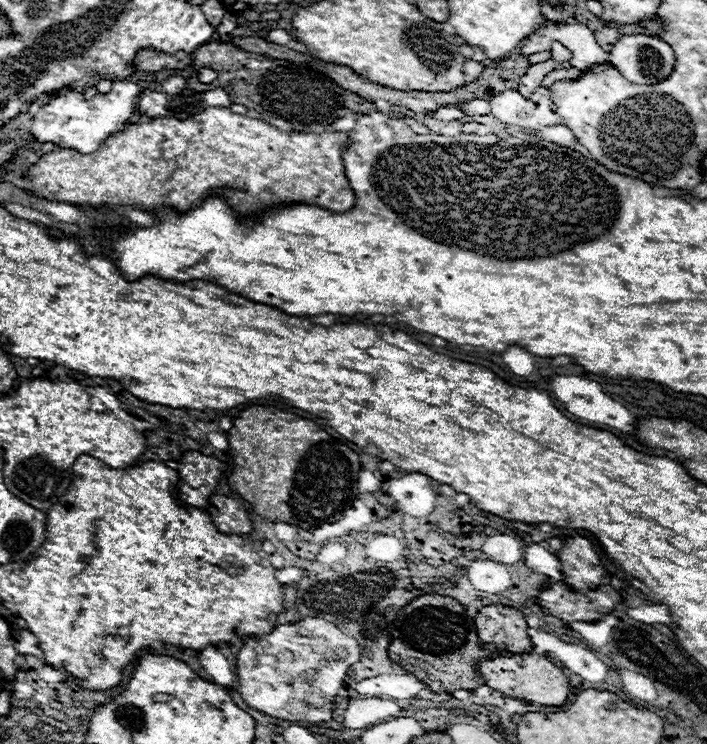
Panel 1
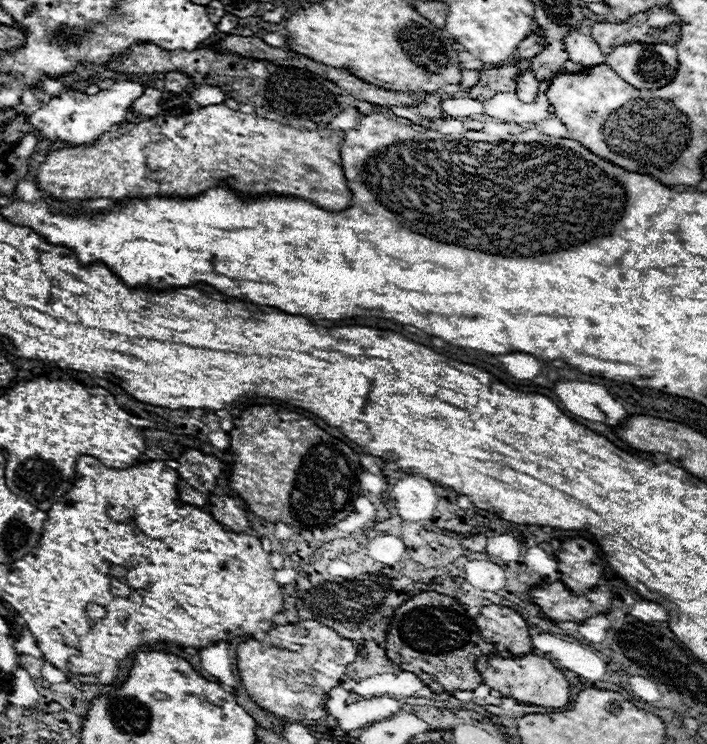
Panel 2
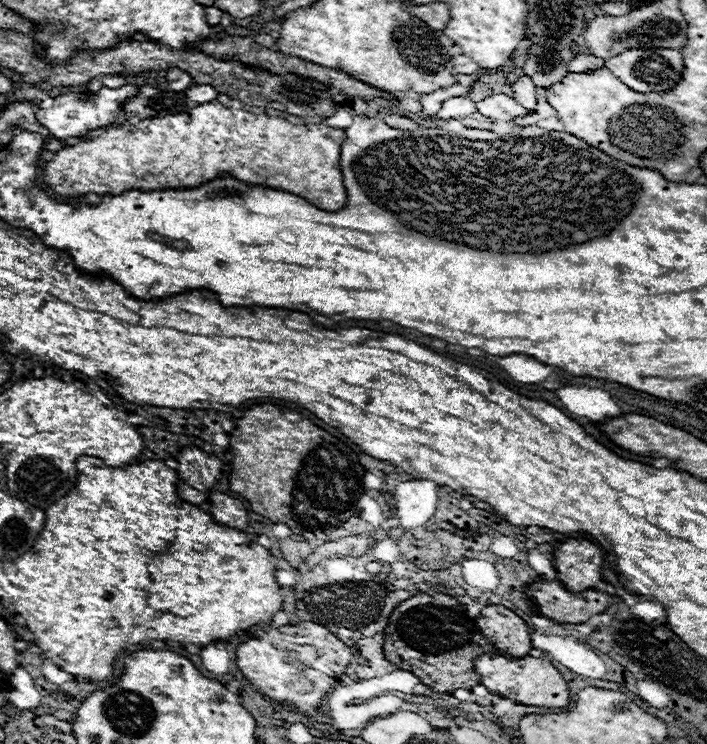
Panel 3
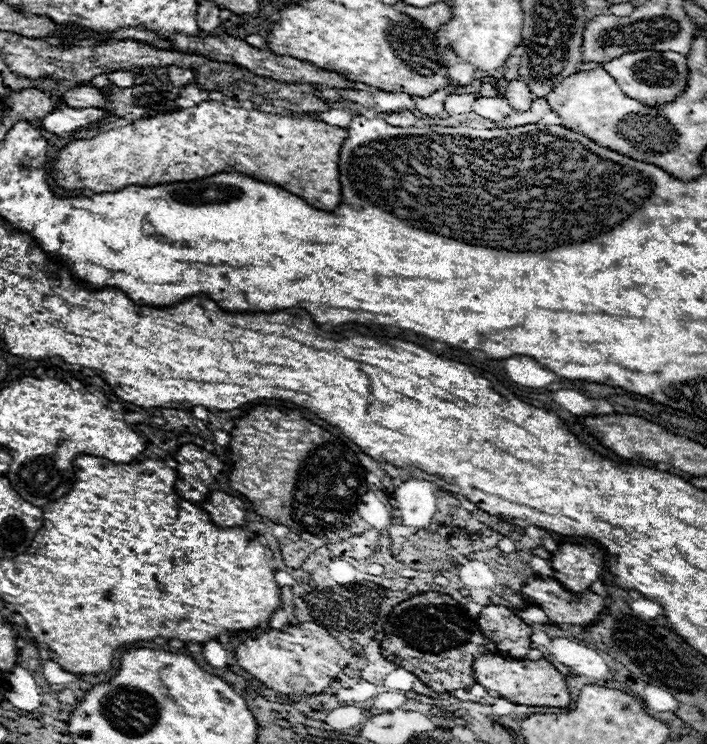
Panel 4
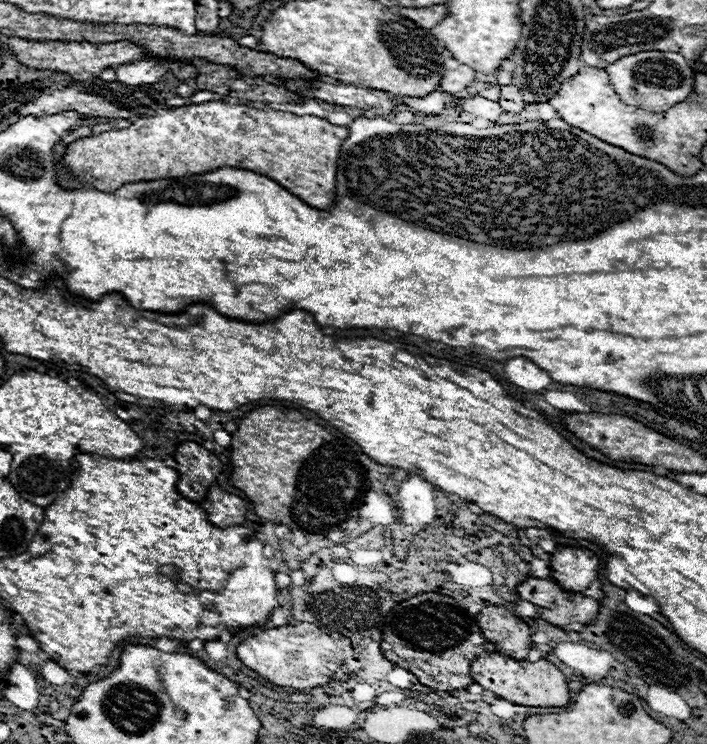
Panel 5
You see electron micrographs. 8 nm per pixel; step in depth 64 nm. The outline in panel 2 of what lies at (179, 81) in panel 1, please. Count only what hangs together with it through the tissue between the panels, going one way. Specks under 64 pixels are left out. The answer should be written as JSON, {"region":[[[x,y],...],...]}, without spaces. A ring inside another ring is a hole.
{"region":[[[176,70],[168,72],[164,82],[166,82],[166,90],[172,90],[172,92],[184,92],[192,84],[184,72],[176,72]]]}

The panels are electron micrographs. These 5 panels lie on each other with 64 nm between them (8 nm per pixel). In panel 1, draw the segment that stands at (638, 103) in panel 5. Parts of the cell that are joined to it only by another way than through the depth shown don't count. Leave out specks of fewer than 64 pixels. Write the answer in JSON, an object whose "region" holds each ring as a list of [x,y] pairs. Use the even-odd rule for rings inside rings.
{"region":[[[630,34],[612,46],[608,62],[634,84],[660,84],[672,74],[676,58],[664,40]]]}

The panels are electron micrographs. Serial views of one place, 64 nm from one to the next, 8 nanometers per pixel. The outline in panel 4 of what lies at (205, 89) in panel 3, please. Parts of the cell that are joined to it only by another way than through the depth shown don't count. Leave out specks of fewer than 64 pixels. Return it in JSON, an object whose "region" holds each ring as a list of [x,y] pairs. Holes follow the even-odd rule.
{"region":[[[192,84],[182,86],[182,88],[178,90],[178,94],[180,94],[182,100],[194,102],[194,104],[198,104],[198,102],[202,102],[202,100],[208,100],[208,90],[200,90],[200,88],[192,86]]]}

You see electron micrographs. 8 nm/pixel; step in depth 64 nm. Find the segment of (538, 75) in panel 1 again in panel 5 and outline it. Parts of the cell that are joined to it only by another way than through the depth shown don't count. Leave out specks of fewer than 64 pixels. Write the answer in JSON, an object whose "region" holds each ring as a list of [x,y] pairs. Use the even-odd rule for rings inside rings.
{"region":[[[508,84],[508,86],[500,88],[498,104],[502,106],[504,112],[520,112],[526,106],[524,100],[522,100],[522,96],[520,96],[520,90],[514,84]]]}

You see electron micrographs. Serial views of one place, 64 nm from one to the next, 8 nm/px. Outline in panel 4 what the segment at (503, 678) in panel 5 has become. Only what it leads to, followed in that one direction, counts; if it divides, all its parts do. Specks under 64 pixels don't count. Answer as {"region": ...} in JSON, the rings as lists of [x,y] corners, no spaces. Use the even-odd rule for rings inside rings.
{"region":[[[496,654],[480,656],[474,660],[474,678],[486,690],[494,690],[498,696],[524,706],[556,706],[566,708],[570,704],[570,694],[564,676],[544,658],[540,660],[516,660]]]}

